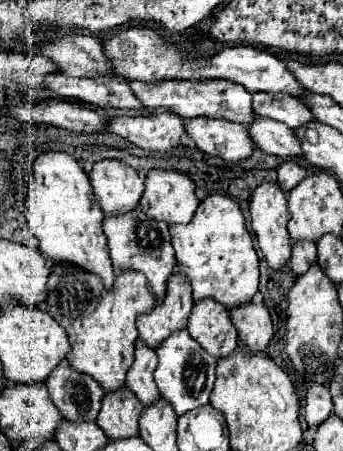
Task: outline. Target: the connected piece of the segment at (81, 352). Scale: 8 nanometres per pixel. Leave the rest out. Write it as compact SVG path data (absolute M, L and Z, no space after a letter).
M54 264L48 278L48 314L66 330L72 352L68 354L70 366L92 376L102 390L120 390L126 382L126 370L132 366L134 342L138 338L136 318L152 310L156 304L152 292L146 286L144 274L120 272L114 288L104 290L102 280L96 274L88 274L76 266Z

